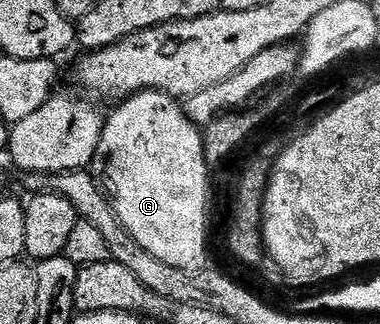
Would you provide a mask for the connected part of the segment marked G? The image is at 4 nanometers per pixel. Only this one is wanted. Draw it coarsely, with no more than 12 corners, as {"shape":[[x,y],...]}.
{"shape":[[172,94],[106,117],[99,181],[151,256],[206,269],[202,131]]}

